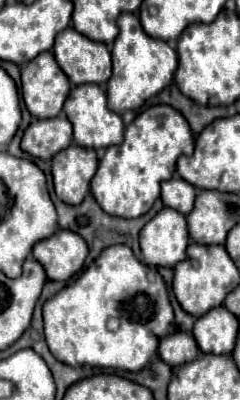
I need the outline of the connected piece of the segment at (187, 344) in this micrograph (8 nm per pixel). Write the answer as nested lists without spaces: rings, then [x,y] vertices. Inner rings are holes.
[[[176,331],[172,335],[166,335],[160,341],[158,355],[162,361],[166,361],[170,367],[178,367],[186,361],[194,361],[198,357],[200,349],[194,341],[194,337],[186,331]]]

